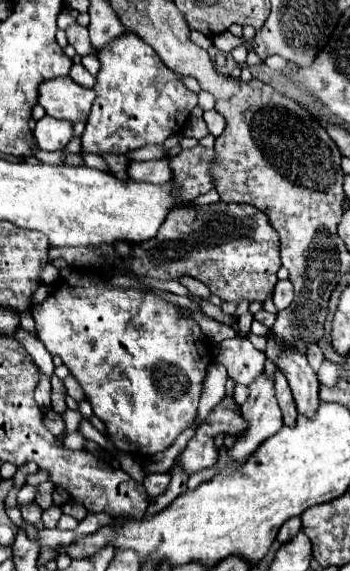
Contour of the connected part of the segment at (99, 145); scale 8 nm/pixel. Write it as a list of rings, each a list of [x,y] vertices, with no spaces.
[[[123,34],[115,38],[115,42],[107,44],[103,52],[99,54],[101,70],[97,74],[95,92],[97,98],[93,102],[93,110],[87,118],[87,126],[83,132],[83,152],[111,152],[111,154],[127,154],[131,150],[149,146],[149,144],[161,144],[165,138],[183,132],[187,126],[187,120],[191,116],[191,110],[197,106],[197,94],[187,90],[181,84],[181,76],[169,70],[157,56],[157,52],[147,46],[137,34]]]

